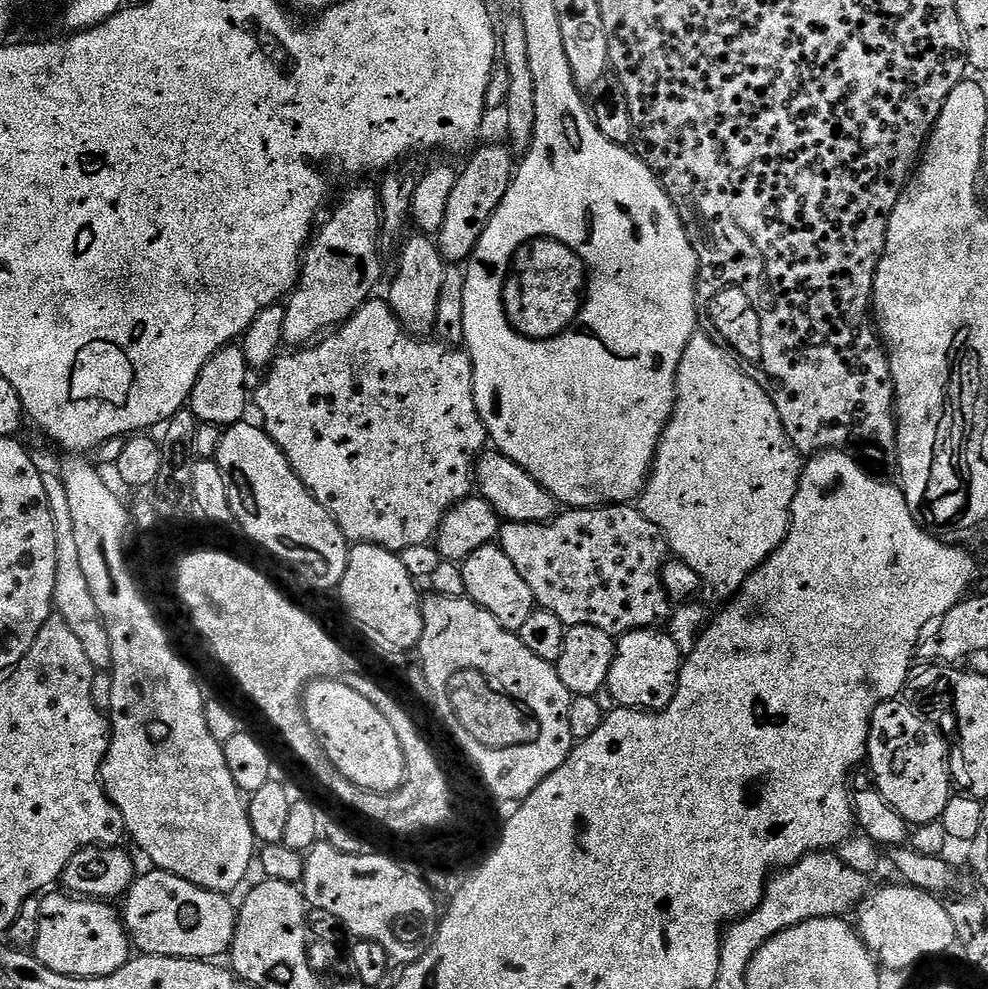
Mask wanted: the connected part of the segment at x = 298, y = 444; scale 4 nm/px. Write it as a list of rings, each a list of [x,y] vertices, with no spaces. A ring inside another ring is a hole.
[[[373,298],[363,304],[345,324],[327,333],[319,342],[299,350],[288,350],[285,356],[284,353],[277,355],[263,376],[264,381],[254,388],[254,408],[255,411],[256,408],[260,411],[259,419],[264,431],[280,447],[282,454],[286,454],[294,474],[298,474],[298,478],[312,492],[312,497],[331,514],[334,522],[338,522],[348,541],[377,544],[391,552],[404,554],[407,548],[420,548],[427,540],[429,543],[440,529],[442,518],[446,518],[448,511],[458,502],[473,495],[476,461],[485,451],[489,438],[474,398],[472,360],[467,351],[459,347],[449,346],[436,338],[410,335],[392,313],[392,307],[383,299]]]

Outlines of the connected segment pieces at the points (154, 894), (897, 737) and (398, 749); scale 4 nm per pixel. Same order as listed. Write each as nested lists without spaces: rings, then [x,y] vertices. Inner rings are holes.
[[[148,870],[145,876],[144,873],[137,875],[122,897],[123,904],[122,919],[131,947],[149,956],[181,956],[183,960],[212,962],[220,958],[216,956],[222,955],[223,952],[225,955],[234,942],[237,905],[223,892],[199,888],[169,872]]]
[[[899,699],[888,700],[885,704],[879,704],[874,710],[872,715],[872,725],[868,731],[868,755],[866,757],[867,767],[872,767],[872,776],[874,781],[874,787],[876,791],[882,794],[882,798],[892,807],[894,810],[898,810],[898,814],[902,814],[902,818],[907,820],[909,825],[919,826],[922,824],[929,824],[935,820],[939,820],[940,815],[946,810],[946,802],[954,794],[954,781],[952,773],[950,771],[950,745],[947,740],[944,739],[943,732],[932,723],[931,720],[925,718],[911,703],[900,704]]]
[[[323,679],[308,685],[304,691],[303,702],[304,716],[309,722],[310,729],[320,739],[330,762],[351,784],[366,791],[382,793],[397,792],[404,785],[406,758],[402,754],[402,742],[398,742],[397,735],[386,720],[386,715],[380,713],[371,702],[366,702],[362,694],[350,690],[350,686],[346,686],[343,679]]]

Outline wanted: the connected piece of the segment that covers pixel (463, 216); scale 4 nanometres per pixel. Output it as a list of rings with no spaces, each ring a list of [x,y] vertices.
[[[488,144],[478,149],[469,158],[468,165],[459,169],[454,191],[446,202],[446,218],[442,218],[442,230],[438,233],[440,253],[445,261],[467,261],[476,248],[478,238],[482,238],[494,210],[498,210],[502,198],[506,198],[506,190],[512,185],[514,175],[514,156],[501,144]]]

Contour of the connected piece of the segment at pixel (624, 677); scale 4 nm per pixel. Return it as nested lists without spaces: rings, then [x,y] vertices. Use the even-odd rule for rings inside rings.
[[[656,628],[633,630],[616,640],[616,657],[610,666],[607,695],[612,695],[621,708],[662,709],[676,697],[681,667],[682,654],[667,631]]]

